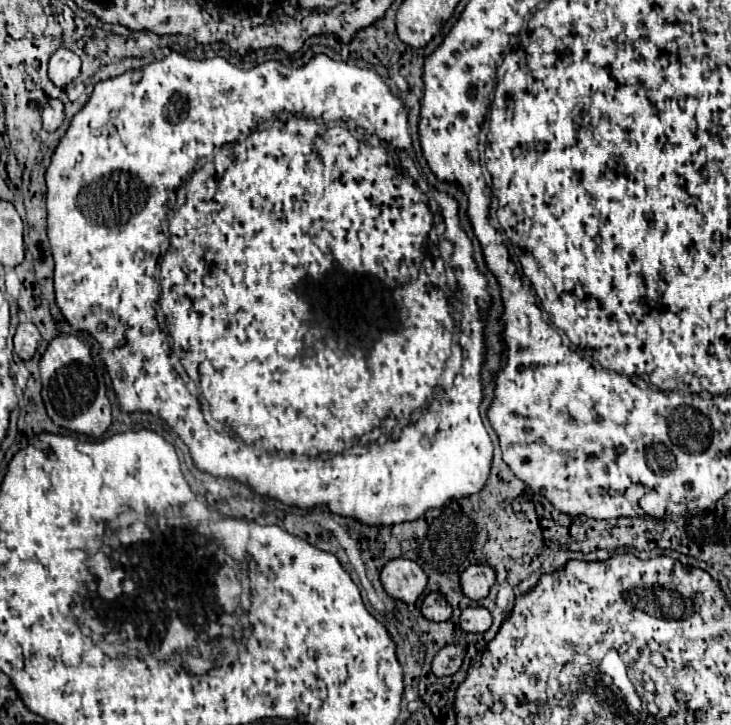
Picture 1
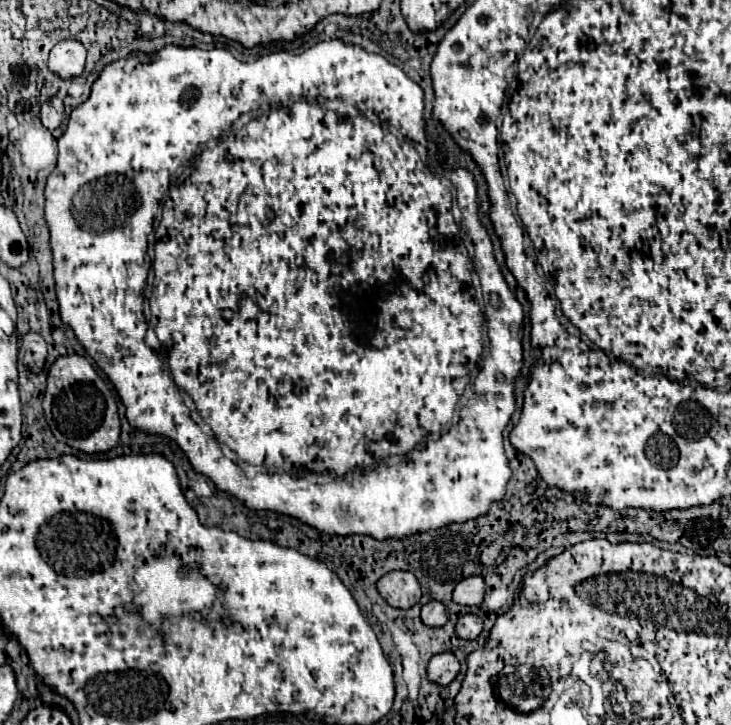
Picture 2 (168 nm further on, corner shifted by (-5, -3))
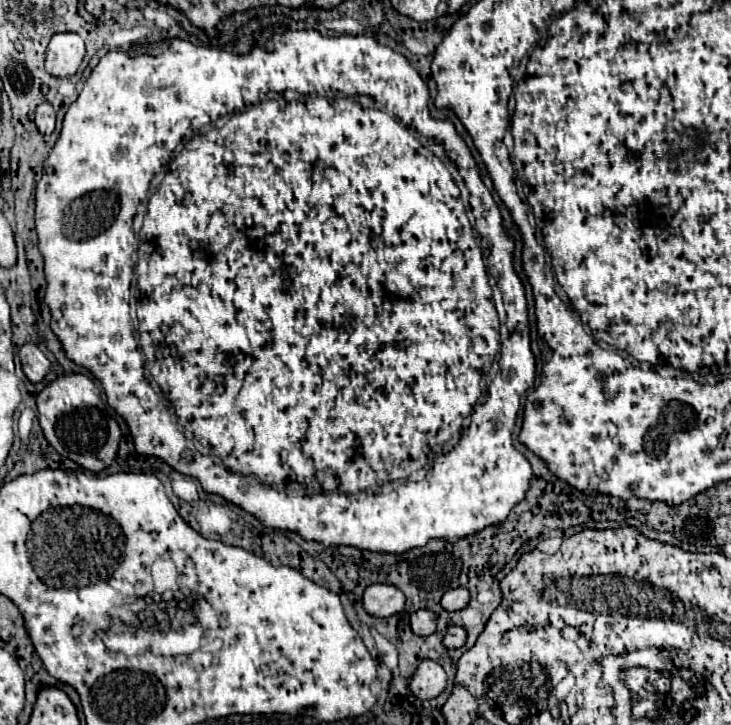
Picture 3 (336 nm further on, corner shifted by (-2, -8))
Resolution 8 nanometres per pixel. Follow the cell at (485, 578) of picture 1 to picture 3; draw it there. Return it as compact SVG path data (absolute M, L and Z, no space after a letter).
M458 587L458 589L450 589L444 593L442 597L442 607L446 611L460 611L470 603L470 591L466 587Z

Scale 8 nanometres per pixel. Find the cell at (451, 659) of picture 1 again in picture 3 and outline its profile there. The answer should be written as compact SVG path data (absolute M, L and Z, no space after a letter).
M422 661L410 679L410 691L418 699L434 699L446 689L448 675L436 661Z

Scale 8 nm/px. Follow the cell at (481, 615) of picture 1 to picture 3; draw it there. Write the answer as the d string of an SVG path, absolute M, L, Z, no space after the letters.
M452 625L452 627L448 627L448 631L446 631L446 637L444 637L444 645L446 645L448 649L456 649L456 647L462 647L462 645L466 643L466 637L468 637L468 633L466 633L466 629L464 629L464 627Z

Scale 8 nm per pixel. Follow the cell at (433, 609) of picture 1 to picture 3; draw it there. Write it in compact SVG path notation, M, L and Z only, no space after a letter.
M418 609L410 615L410 625L416 635L432 635L436 631L436 615L430 609Z

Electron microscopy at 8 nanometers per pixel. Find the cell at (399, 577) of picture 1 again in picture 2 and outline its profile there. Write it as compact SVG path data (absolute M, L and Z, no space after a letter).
M387 572L379 578L377 590L395 608L411 608L421 598L419 582L411 572Z

